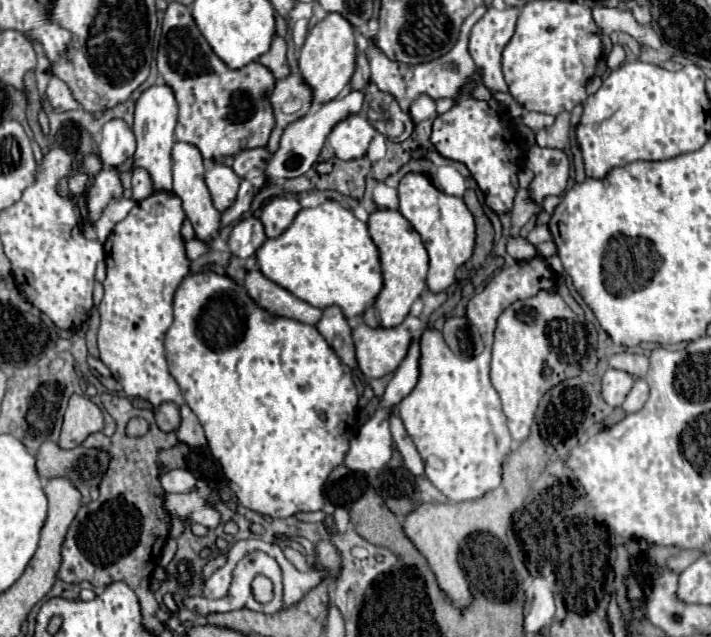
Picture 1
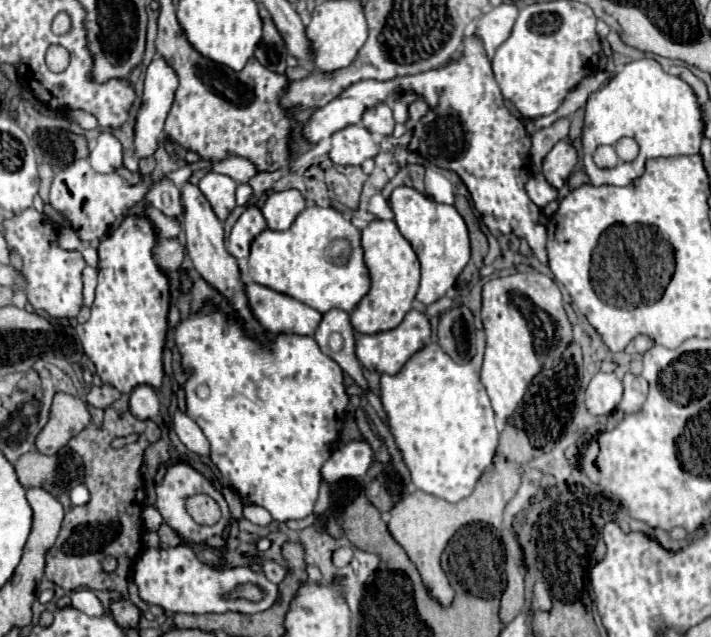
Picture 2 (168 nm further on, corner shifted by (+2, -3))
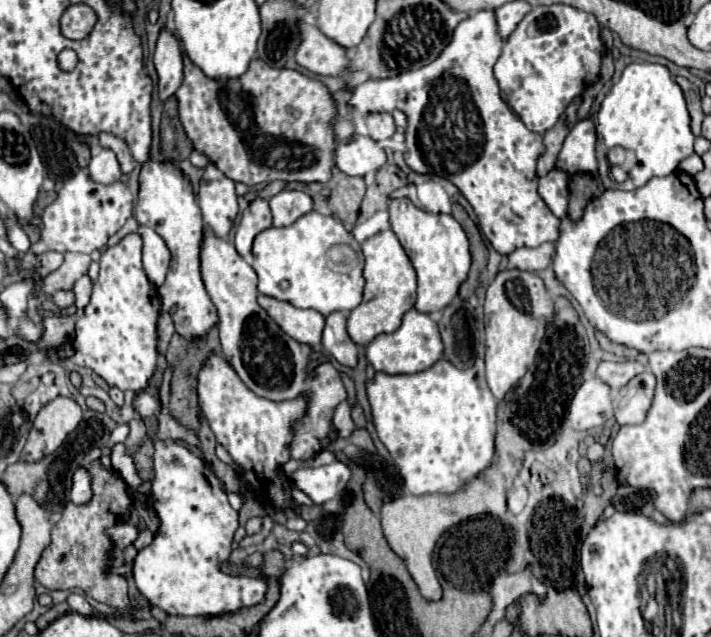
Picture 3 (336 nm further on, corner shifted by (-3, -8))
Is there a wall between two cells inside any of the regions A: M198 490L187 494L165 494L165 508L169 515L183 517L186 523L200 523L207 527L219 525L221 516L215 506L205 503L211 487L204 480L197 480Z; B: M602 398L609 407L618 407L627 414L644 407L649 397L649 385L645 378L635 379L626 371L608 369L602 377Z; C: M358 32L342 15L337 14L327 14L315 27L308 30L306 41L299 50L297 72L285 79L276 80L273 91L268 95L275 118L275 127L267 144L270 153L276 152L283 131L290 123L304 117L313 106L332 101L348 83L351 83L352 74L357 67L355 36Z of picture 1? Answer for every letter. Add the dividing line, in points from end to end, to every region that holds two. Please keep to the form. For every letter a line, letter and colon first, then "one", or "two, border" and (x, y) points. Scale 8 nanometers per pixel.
A: one
B: two, border (635, 381), (621, 403), (621, 407)
C: two, border (296, 72), (300, 75), (301, 81), (311, 93), (312, 106)

